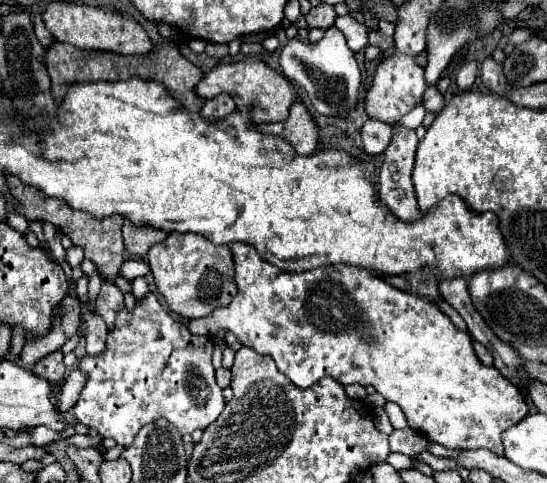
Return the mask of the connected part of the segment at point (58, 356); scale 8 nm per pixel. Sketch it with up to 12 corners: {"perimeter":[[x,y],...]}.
{"perimeter":[[62,351],[34,363],[34,373],[50,383],[64,377]]}

